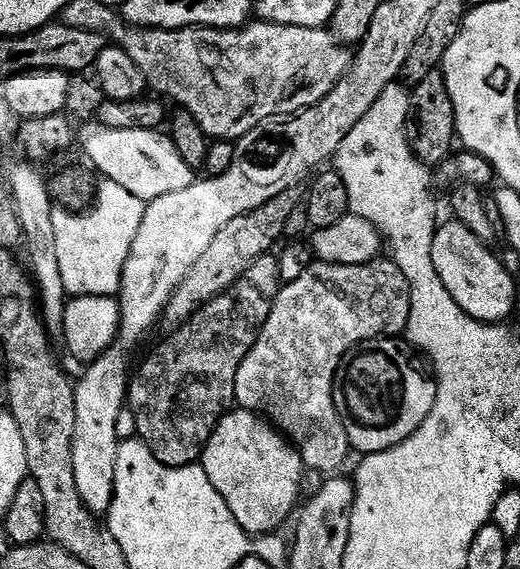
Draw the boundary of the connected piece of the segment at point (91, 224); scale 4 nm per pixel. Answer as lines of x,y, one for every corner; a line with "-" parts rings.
103,179
97,185
94,202
88,210
55,211
52,226
56,229
56,259
60,262
60,275
71,297
114,296
117,293
140,222
144,222
146,206
146,202
126,193
116,182

